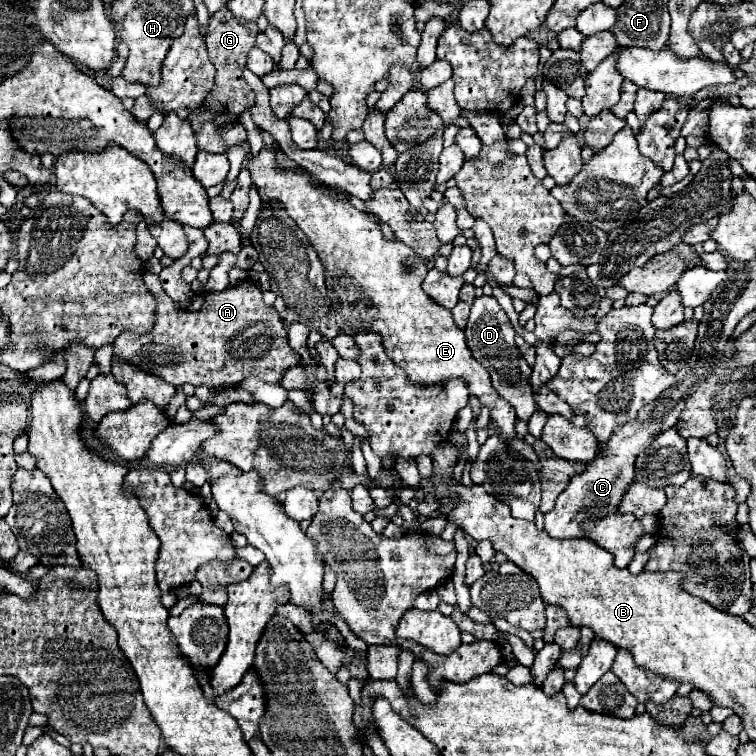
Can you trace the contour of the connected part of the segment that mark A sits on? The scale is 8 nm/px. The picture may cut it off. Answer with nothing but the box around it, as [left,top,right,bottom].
[114,274,300,388]

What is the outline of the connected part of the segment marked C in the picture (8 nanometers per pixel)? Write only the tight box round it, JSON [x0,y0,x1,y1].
[544,402,684,538]

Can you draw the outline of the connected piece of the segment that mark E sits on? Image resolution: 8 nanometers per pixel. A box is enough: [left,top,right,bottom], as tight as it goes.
[246,146,516,440]

